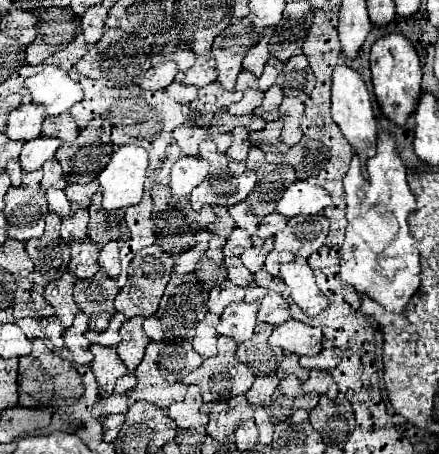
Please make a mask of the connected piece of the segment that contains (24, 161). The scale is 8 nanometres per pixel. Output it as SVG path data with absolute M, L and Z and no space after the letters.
M38 136L34 140L24 142L22 152L20 152L20 160L18 160L20 166L22 166L22 172L34 172L34 170L42 168L44 162L54 158L58 148L60 148L60 140L58 138Z

